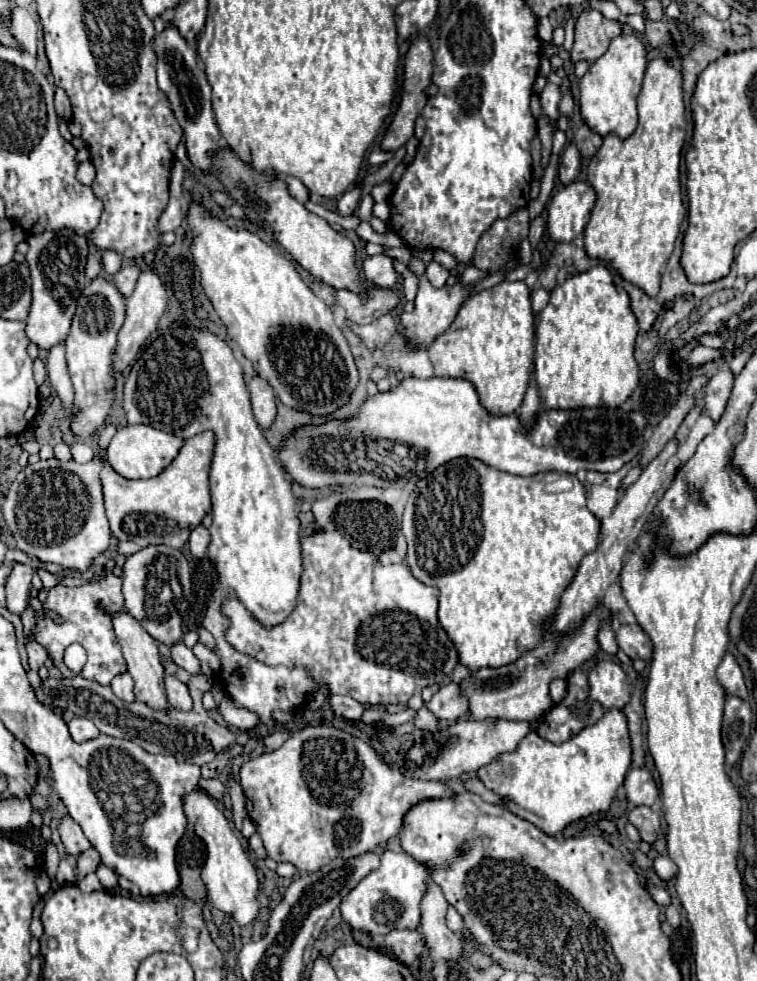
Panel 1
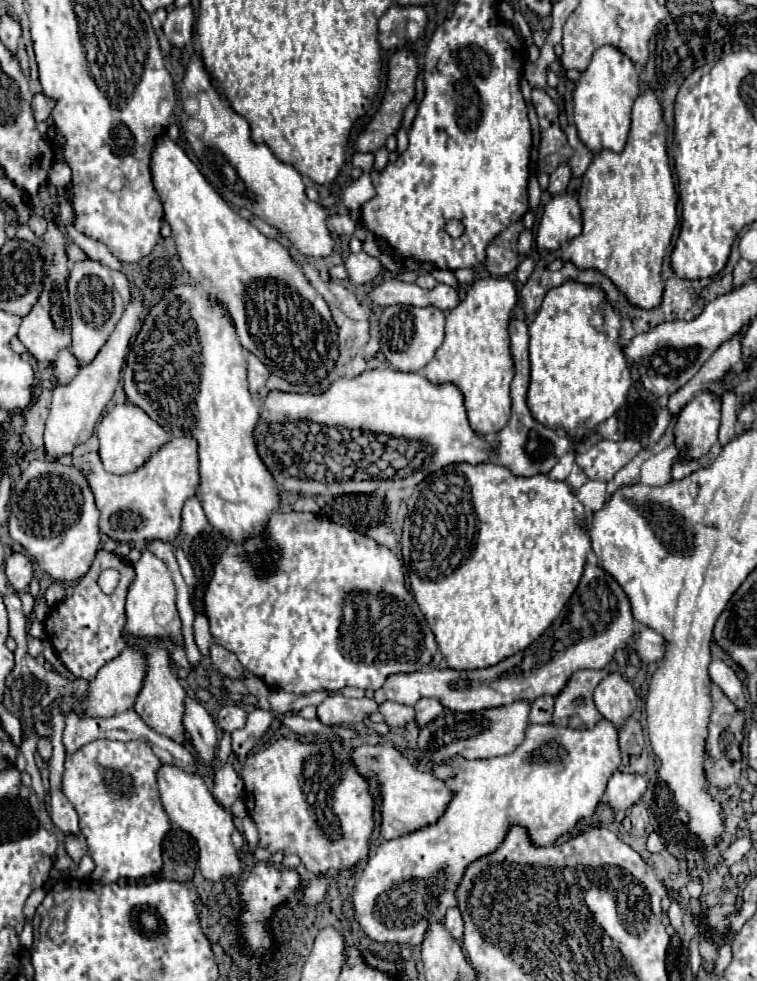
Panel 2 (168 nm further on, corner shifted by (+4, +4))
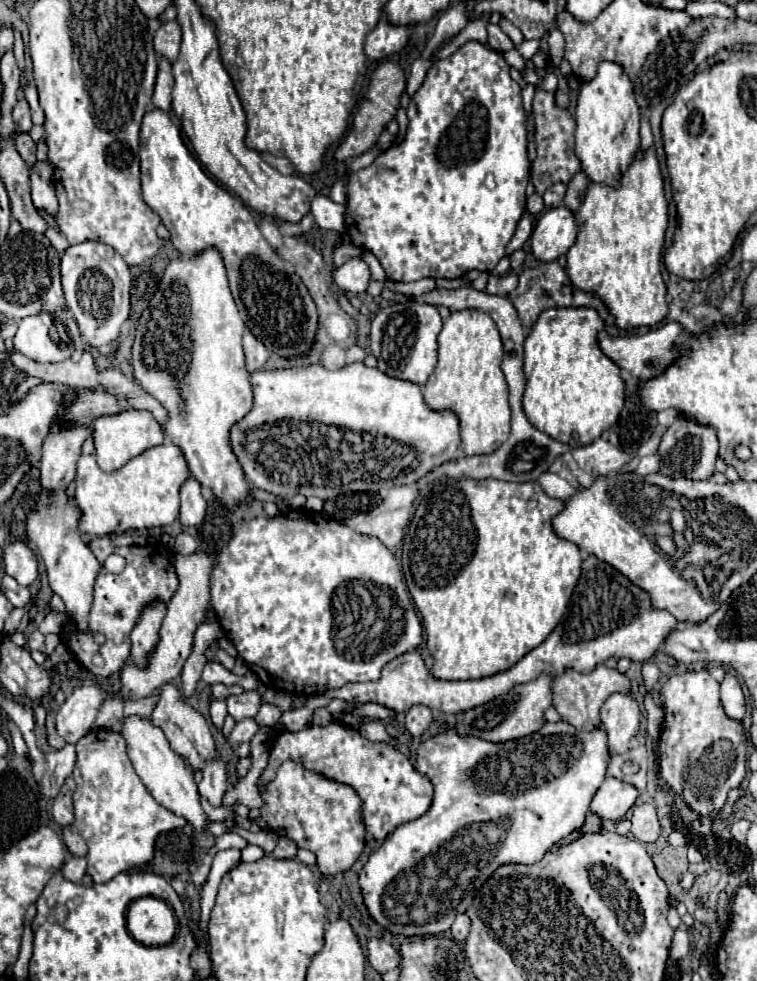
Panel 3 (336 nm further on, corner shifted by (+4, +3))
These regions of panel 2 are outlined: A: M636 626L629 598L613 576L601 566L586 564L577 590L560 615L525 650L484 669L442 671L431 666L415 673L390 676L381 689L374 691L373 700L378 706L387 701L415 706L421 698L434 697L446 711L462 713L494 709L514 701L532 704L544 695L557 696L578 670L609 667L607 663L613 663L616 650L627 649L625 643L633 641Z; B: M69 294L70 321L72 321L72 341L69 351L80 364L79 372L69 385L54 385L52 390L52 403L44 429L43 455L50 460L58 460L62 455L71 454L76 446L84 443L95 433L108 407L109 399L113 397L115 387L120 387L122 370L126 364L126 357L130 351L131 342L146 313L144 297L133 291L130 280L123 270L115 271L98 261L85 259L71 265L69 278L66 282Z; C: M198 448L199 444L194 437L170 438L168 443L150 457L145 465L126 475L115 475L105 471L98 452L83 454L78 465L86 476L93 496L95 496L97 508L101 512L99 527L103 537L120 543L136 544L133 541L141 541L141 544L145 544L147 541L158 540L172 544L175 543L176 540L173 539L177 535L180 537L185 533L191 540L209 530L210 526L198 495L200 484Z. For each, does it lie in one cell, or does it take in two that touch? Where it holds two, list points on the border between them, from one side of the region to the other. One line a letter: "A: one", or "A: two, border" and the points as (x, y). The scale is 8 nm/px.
A: one
B: two, border (134, 292), (129, 297), (122, 315), (98, 350), (98, 353), (87, 364), (80, 366)
C: two, border (197, 495), (192, 496), (182, 507), (179, 529), (181, 534)

